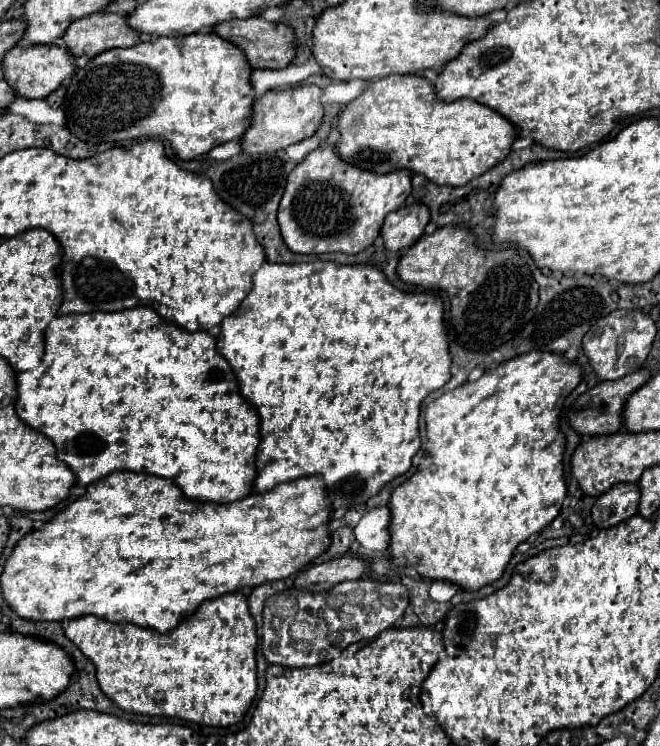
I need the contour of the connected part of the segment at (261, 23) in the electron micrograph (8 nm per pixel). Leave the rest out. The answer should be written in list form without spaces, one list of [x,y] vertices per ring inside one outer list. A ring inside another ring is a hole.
[[[260,18],[230,20],[230,22],[222,22],[222,24],[214,26],[214,32],[220,38],[238,46],[246,54],[246,60],[252,68],[274,68],[274,70],[278,70],[278,68],[286,68],[294,58],[294,34],[282,22],[266,22]]]

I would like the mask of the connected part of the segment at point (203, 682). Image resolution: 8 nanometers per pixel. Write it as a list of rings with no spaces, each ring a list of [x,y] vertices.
[[[242,592],[224,594],[206,600],[194,616],[184,620],[176,630],[160,634],[150,628],[134,624],[112,624],[96,616],[74,618],[66,626],[66,638],[72,640],[80,652],[96,666],[96,680],[106,696],[124,712],[144,716],[180,718],[184,722],[228,728],[238,724],[248,712],[256,696],[256,624],[248,612],[246,596]]]

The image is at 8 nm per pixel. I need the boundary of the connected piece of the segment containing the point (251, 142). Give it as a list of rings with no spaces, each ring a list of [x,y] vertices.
[[[304,84],[296,88],[286,88],[286,90],[270,90],[262,98],[254,100],[252,122],[242,136],[242,152],[246,154],[276,152],[304,138],[310,138],[320,126],[320,120],[324,116],[320,94],[322,94],[322,88],[314,84]]]

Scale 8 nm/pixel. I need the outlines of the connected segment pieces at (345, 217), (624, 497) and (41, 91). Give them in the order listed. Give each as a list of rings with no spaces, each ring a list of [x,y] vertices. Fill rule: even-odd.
[[[334,148],[310,152],[304,162],[290,172],[280,200],[278,224],[286,246],[296,254],[358,254],[366,250],[380,234],[386,214],[404,206],[412,188],[410,178],[408,170],[390,174],[362,172],[344,164]]]
[[[616,484],[596,498],[596,504],[592,506],[592,520],[600,530],[612,528],[638,514],[638,500],[638,484]]]
[[[28,44],[28,46],[14,46],[2,60],[2,70],[4,70],[4,80],[12,86],[18,98],[46,98],[52,94],[62,80],[66,80],[74,72],[74,58],[64,46],[58,44]]]

